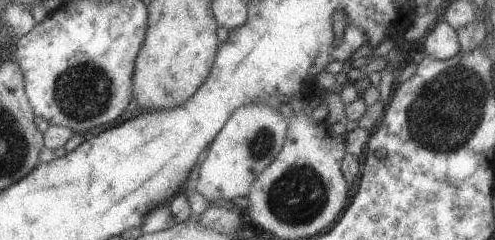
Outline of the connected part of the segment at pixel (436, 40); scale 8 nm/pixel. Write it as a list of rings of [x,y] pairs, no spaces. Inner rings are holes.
[[[438,19],[421,37],[425,56],[434,59],[449,59],[460,51],[455,28],[446,21]]]

